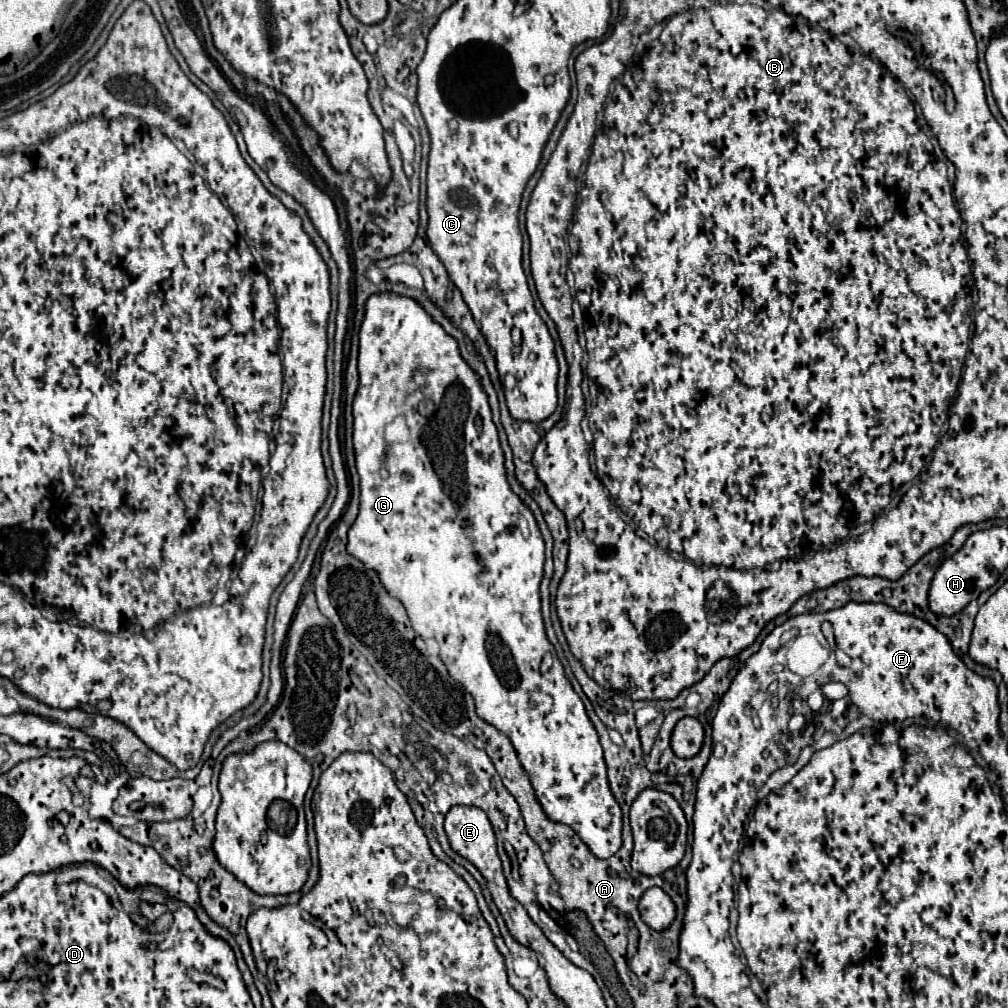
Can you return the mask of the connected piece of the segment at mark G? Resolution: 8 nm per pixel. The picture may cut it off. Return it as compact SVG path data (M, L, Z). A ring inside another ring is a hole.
M383 292L383 294L369 296L369 300L365 304L365 318L363 318L361 330L359 330L359 364L357 364L357 368L359 368L359 388L357 388L357 394L353 400L353 416L355 416L353 446L355 446L357 472L361 476L361 496L359 496L357 520L353 522L353 526L347 532L347 536L349 536L347 552L351 556L355 556L357 560L361 560L367 568L371 568L379 574L385 590L393 598L399 598L403 602L413 630L423 640L433 638L439 642L439 648L441 648L439 656L441 656L443 664L447 666L447 672L459 684L463 684L463 688L473 696L477 716L483 718L487 724L495 726L501 734L505 734L511 740L511 744L519 756L519 762L521 762L523 770L527 772L527 776L533 784L533 790L537 794L537 800L541 802L547 818L553 822L561 822L561 824L571 826L597 858L601 858L601 860L611 858L621 848L621 824L623 824L621 806L615 800L615 796L611 794L611 788L607 782L607 766L603 760L603 748L599 744L597 730L595 730L593 722L589 720L581 698L575 694L571 682L565 678L563 666L555 656L555 648L547 640L547 634L545 634L545 626L543 626L543 618L541 618L541 594L539 594L539 584L543 580L543 564L545 564L545 542L543 542L543 536L539 532L539 526L537 526L533 512L521 502L521 498L511 490L511 486L507 482L505 456L503 456L503 450L499 444L497 428L495 428L493 418L491 418L487 394L481 386L481 378L461 358L459 342L453 336L449 336L423 310L423 306L417 300L407 298L407 296L399 296L395 292ZM421 402L423 402L423 406L429 406L429 412L423 414L419 410ZM397 416L405 416L411 436L403 444L395 444L395 446L391 444L389 446L383 438L383 428L385 428L385 424L393 422ZM547 654L553 656L553 662L551 662L551 668L547 672L541 672L541 664L543 664L543 658Z

